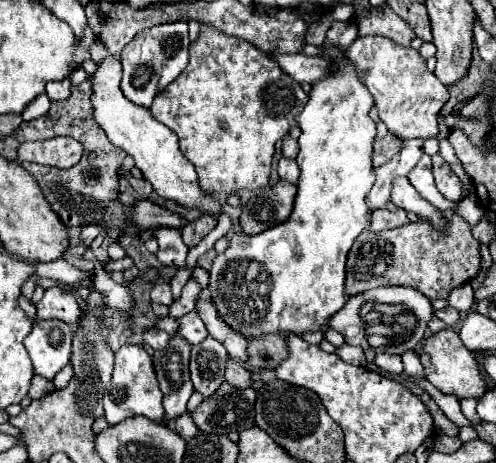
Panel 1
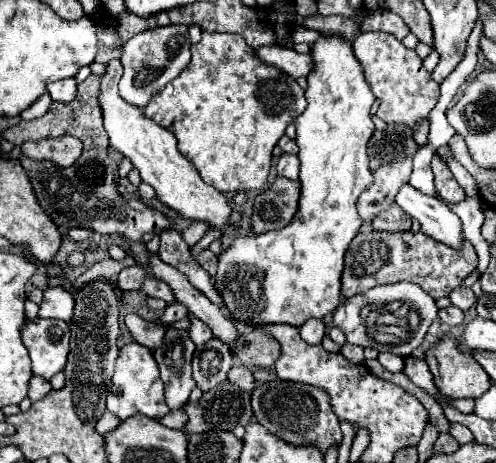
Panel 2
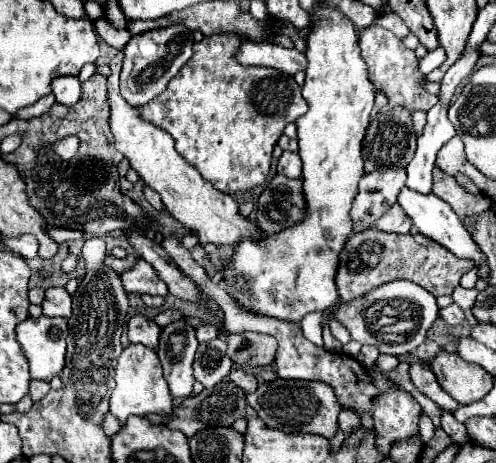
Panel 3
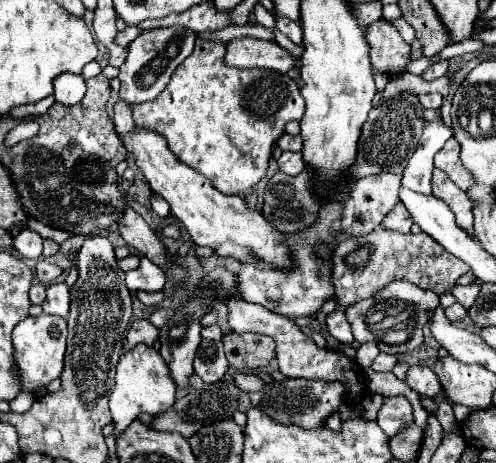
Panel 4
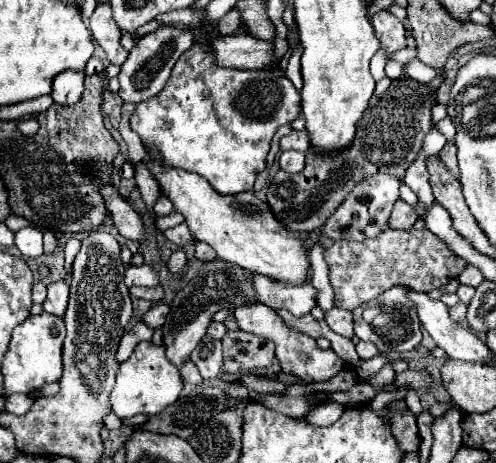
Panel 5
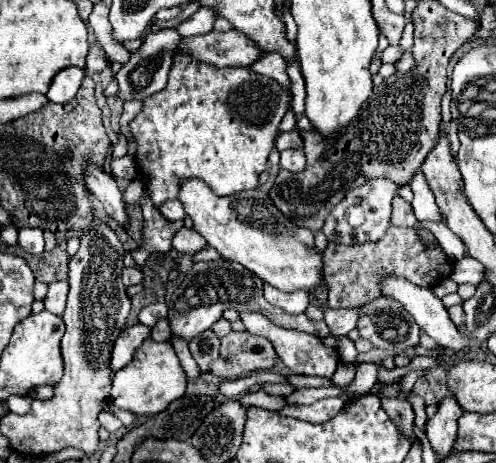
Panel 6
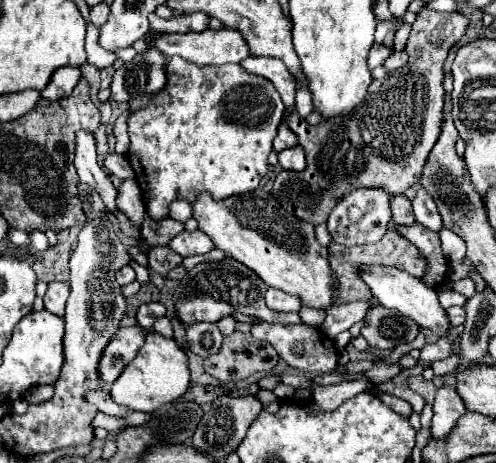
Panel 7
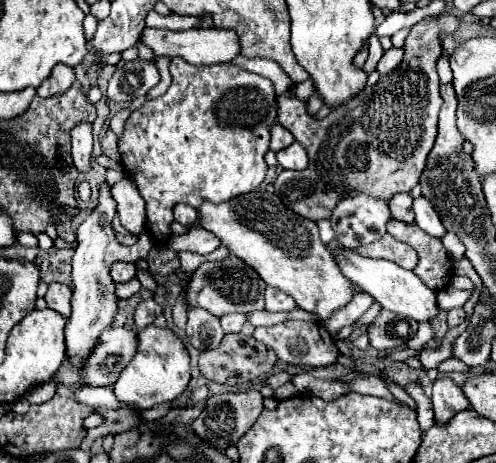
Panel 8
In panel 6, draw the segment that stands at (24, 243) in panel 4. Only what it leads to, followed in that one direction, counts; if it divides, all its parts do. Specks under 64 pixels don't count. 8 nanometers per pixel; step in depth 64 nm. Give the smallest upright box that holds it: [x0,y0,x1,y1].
[18,228,44,254]

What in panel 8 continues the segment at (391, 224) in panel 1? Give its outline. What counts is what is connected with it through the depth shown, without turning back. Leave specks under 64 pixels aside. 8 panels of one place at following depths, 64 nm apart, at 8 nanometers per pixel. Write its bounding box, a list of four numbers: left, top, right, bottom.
[388,194,414,222]

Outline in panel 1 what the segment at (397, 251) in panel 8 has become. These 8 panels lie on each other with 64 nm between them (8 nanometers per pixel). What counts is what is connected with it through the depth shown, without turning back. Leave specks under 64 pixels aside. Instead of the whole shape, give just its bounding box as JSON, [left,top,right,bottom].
[346,210,480,298]

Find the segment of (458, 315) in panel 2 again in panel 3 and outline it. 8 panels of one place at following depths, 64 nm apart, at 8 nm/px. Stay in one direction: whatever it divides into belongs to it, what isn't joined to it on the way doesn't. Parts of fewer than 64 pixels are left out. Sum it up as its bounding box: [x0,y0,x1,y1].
[440,304,464,326]

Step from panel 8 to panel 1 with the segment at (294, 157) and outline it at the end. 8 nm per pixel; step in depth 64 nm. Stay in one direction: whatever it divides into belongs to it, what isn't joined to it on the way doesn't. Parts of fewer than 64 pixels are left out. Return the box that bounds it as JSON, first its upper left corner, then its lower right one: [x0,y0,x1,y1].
[278,158,298,184]

